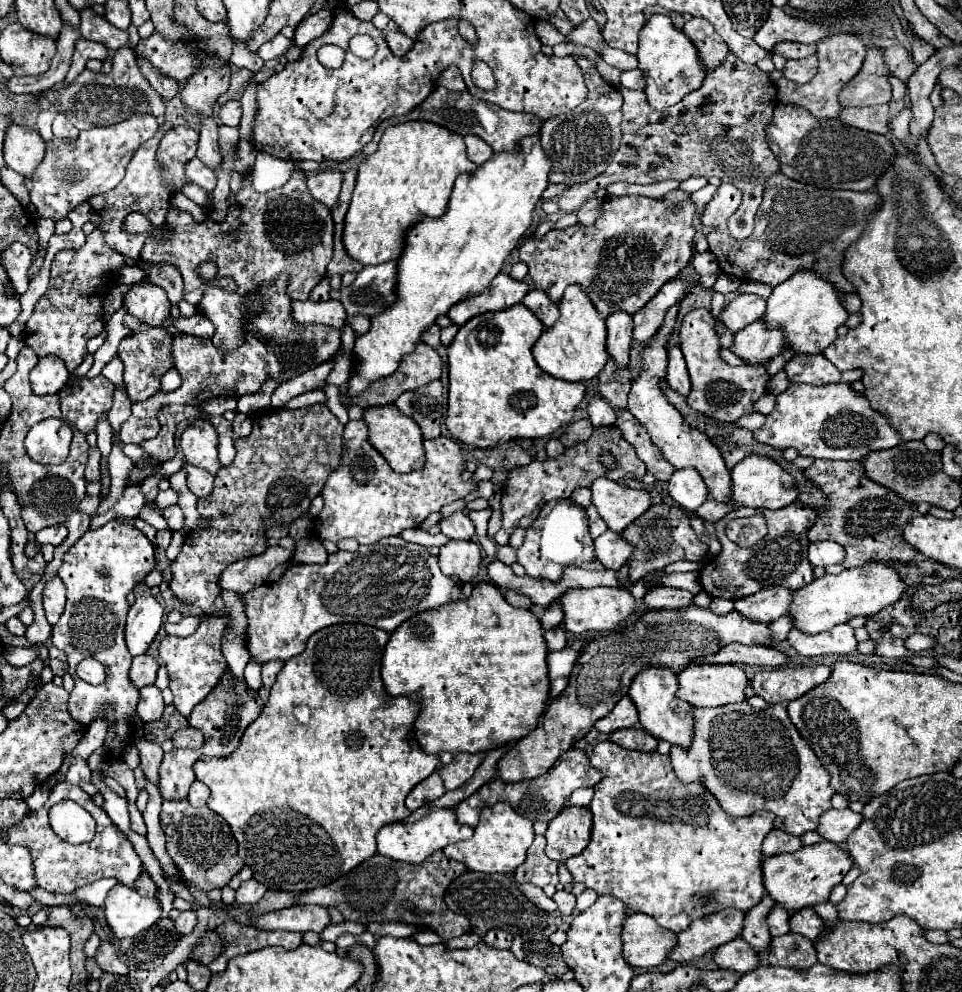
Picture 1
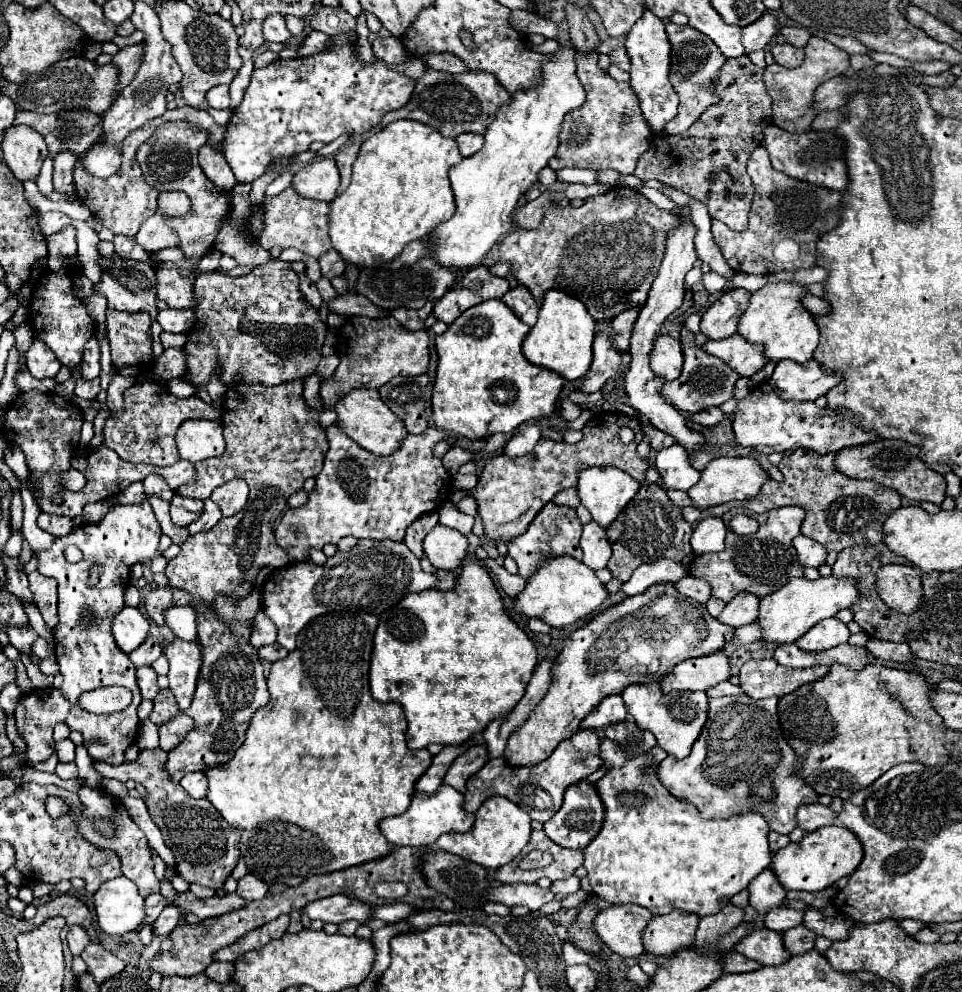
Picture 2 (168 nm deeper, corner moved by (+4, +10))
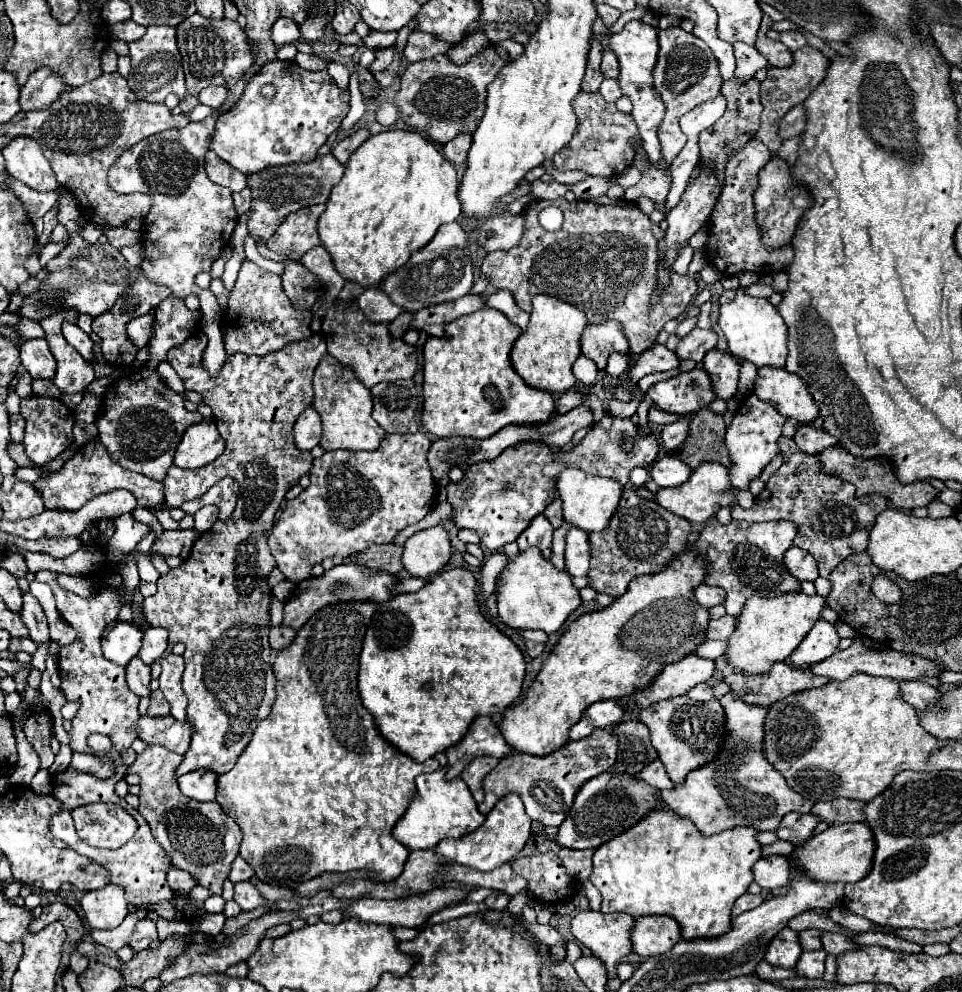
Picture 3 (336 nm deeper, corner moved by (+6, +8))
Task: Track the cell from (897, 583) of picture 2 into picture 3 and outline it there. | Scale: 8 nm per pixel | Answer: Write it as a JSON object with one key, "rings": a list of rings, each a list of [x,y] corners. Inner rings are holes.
{"rings":[[[879,574],[873,582],[873,594],[885,604],[893,604],[901,598],[901,588],[897,584],[893,584],[887,576]]]}

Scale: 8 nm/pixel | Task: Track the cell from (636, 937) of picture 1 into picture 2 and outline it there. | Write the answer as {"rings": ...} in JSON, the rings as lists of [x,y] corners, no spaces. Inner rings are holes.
{"rings":[[[621,904],[601,910],[595,918],[595,930],[605,946],[625,958],[639,958],[645,952],[643,930],[653,920],[645,906]]]}

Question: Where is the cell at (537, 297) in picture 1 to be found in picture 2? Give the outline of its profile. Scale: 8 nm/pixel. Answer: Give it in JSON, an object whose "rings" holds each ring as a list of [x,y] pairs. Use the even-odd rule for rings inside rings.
{"rings":[[[515,286],[511,288],[503,298],[501,298],[525,324],[535,326],[537,322],[537,314],[541,310],[541,306],[535,302],[535,298],[529,294],[529,290],[525,290],[525,286]]]}

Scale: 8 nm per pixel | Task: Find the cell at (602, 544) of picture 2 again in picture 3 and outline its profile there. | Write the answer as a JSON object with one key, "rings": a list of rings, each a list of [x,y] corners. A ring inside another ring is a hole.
{"rings":[[[571,528],[565,536],[565,564],[571,576],[585,576],[589,572],[589,534],[581,528]]]}

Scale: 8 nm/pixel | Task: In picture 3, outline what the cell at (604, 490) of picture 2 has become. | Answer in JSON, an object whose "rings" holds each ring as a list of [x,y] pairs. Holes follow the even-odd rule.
{"rings":[[[565,468],[557,476],[555,486],[559,492],[559,500],[563,502],[563,520],[585,532],[601,532],[603,528],[607,528],[607,522],[611,520],[623,494],[623,488],[615,480],[585,474],[579,468]]]}

